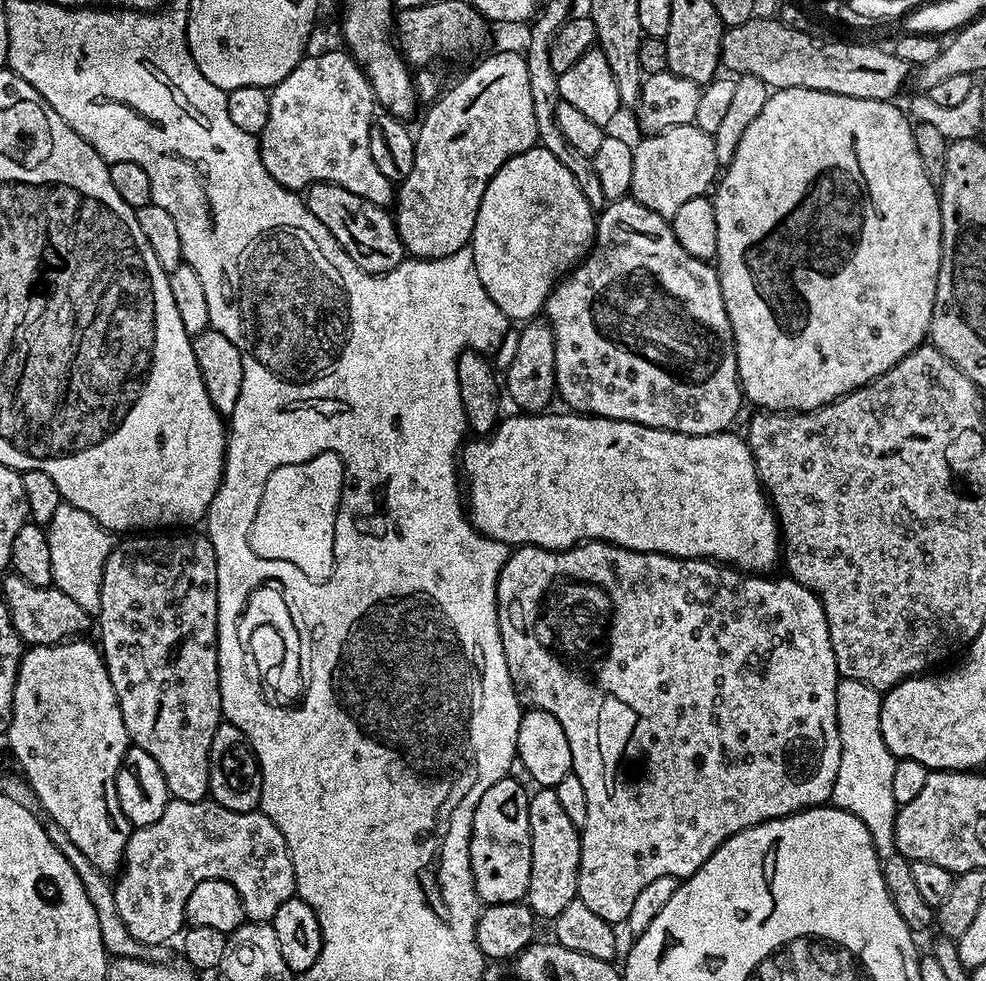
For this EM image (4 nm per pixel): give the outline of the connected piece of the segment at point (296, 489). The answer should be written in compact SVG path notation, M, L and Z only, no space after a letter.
M323 452L301 464L278 466L266 478L258 514L250 526L250 546L266 559L285 559L312 580L328 580L334 570L334 526L344 493L344 461L337 452Z

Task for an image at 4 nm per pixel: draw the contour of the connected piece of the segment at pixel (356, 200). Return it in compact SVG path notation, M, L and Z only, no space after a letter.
M326 182L312 184L305 193L304 203L316 220L330 230L333 241L339 245L341 251L344 251L349 260L354 262L356 268L362 269L365 275L388 275L390 270L403 265L406 258L404 243L397 234L393 215L383 205L352 194L345 187Z

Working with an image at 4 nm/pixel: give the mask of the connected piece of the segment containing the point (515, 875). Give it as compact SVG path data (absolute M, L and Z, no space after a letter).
M505 778L494 782L486 794L482 794L482 802L474 810L474 822L470 834L470 870L474 874L476 893L484 904L501 904L502 902L523 901L528 895L530 882L530 862L532 847L530 846L530 818L528 817L529 789L524 789L513 778Z

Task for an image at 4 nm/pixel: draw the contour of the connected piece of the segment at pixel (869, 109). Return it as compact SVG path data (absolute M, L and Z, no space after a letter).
M777 88L771 93L762 106L762 111L758 113L758 118L750 122L746 129L746 134L742 134L742 142L738 142L738 150L734 150L734 158L723 169L718 183L715 185L714 193L711 197L714 206L714 218L718 218L718 250L714 267L720 285L722 286L722 302L726 302L726 314L730 318L730 326L734 334L736 343L736 369L740 375L740 390L745 401L748 400L760 410L769 412L812 412L816 408L826 406L834 402L847 392L860 388L863 384L869 384L876 376L886 374L906 354L925 343L929 335L928 327L932 321L932 311L934 310L934 294L938 286L938 270L940 269L940 239L942 238L942 222L940 221L940 193L937 185L926 174L926 166L922 166L922 158L918 158L918 146L916 145L916 134L914 124L911 119L900 108L895 108L895 103L887 100L871 100L870 98L846 98L846 94L830 94L826 90L806 90L805 88Z

